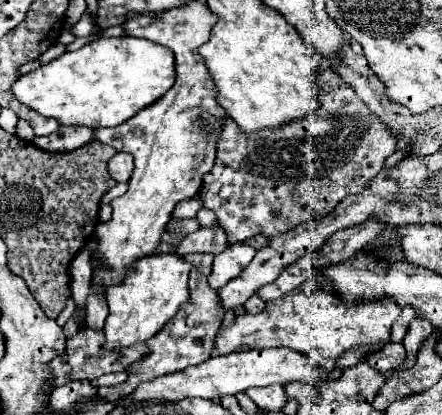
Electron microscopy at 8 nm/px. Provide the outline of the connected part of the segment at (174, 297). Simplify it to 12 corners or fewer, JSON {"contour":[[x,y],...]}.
{"contour":[[152,253],[106,291],[104,347],[148,341],[188,301],[192,263]]}

